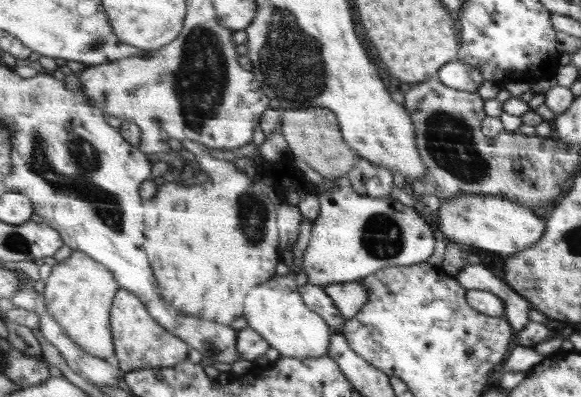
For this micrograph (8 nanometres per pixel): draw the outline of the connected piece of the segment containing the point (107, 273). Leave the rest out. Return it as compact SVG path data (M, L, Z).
M75 251L71 257L54 266L44 293L47 307L63 329L89 353L114 362L114 345L110 328L110 311L120 284L105 264L85 251Z

